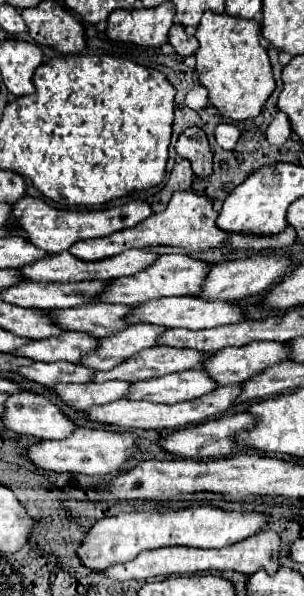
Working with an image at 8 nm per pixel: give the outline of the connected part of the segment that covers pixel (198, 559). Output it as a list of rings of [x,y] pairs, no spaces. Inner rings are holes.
[[[272,530],[258,532],[238,544],[218,548],[218,550],[202,550],[202,548],[188,548],[188,546],[170,546],[170,548],[160,548],[160,550],[146,550],[138,554],[134,560],[124,562],[124,564],[112,564],[102,574],[112,580],[146,580],[154,576],[182,576],[182,574],[196,574],[196,572],[206,572],[206,570],[230,570],[230,572],[242,572],[242,574],[252,574],[258,568],[264,568],[266,572],[276,572],[278,570],[278,550],[280,550],[280,538]]]

